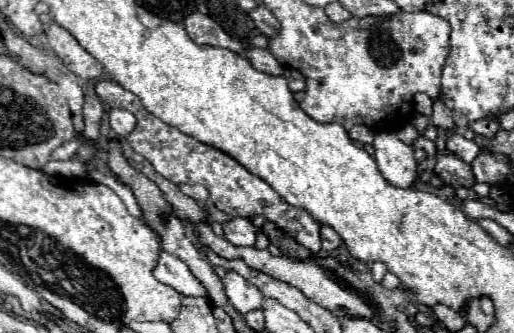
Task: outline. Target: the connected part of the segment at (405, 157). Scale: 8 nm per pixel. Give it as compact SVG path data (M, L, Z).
M378 132L374 142L374 160L382 176L400 188L410 188L418 178L414 148L398 140L394 132Z

